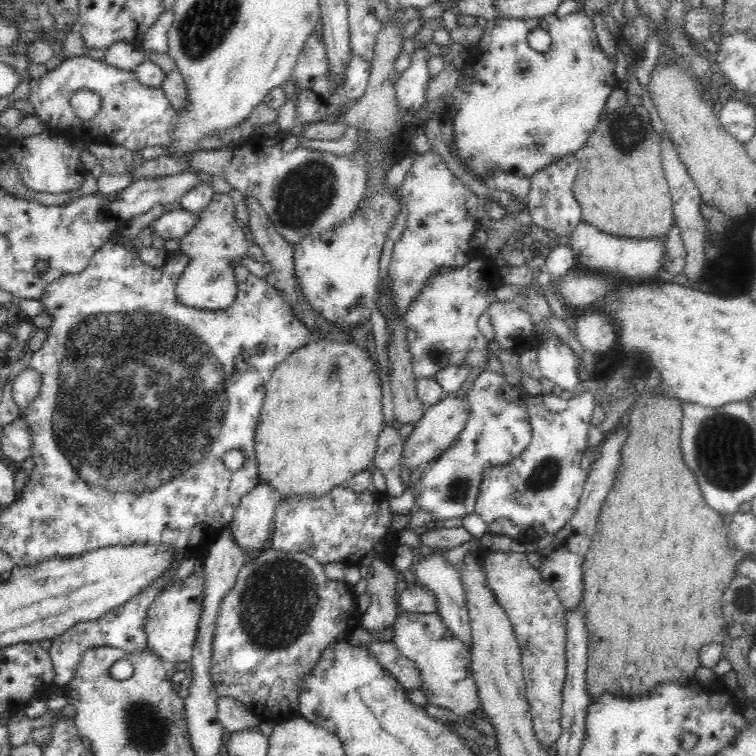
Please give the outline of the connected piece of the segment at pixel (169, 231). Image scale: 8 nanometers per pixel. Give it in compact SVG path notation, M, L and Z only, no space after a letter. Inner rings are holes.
M166 210L166 212L154 220L148 227L151 232L154 231L160 235L160 238L166 240L174 240L174 238L181 239L186 236L199 220L196 213L188 212L186 210Z

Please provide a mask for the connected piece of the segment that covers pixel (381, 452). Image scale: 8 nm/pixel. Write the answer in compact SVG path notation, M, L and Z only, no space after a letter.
M384 426L377 440L377 450L373 459L373 467L382 471L386 485L387 498L402 496L405 485L401 482L401 453L403 452L403 440L396 430L391 426Z

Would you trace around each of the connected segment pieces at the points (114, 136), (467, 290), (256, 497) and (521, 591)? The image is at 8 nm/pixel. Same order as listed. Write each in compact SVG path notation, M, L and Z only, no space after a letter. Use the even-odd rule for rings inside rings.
M88 55L76 58L68 58L62 62L55 70L39 78L31 78L30 92L27 100L34 116L44 121L44 126L48 131L57 131L64 133L70 138L78 139L82 144L90 142L110 142L114 145L124 147L132 152L138 152L141 148L162 145L164 147L172 144L172 120L176 118L177 110L170 104L164 94L162 87L144 86L136 81L134 71L119 70L106 62L93 60ZM88 89L100 95L100 110L88 120L80 119L75 115L71 107L70 99L72 95L79 90Z
M481 256L468 260L460 268L440 268L424 284L402 317L416 380L434 377L441 368L450 365L466 363L472 368L486 364L491 352L477 324L481 314L494 302L496 289L503 283L503 273L494 260Z
M259 482L243 496L234 511L228 527L233 540L245 549L249 558L269 546L275 508L280 501L280 493L272 485Z
M496 552L482 561L486 583L496 602L504 608L521 648L523 680L534 720L533 729L540 746L548 749L561 732L561 706L567 675L565 662L566 612L552 585L543 579L538 568L528 562L527 553Z

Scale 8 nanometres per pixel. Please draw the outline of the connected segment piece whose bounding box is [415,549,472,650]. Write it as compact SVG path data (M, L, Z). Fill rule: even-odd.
M435 549L434 555L420 558L420 562L416 565L416 578L424 585L424 589L430 591L436 597L436 612L440 615L442 622L453 635L458 637L470 650L472 644L472 633L470 626L469 614L467 611L466 595L463 584L460 580L457 567L448 564L446 549Z

